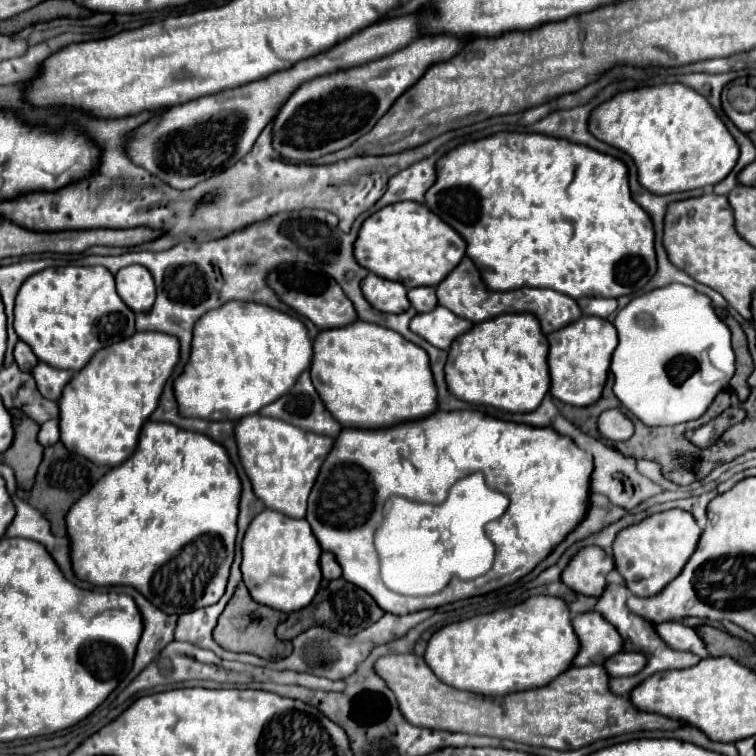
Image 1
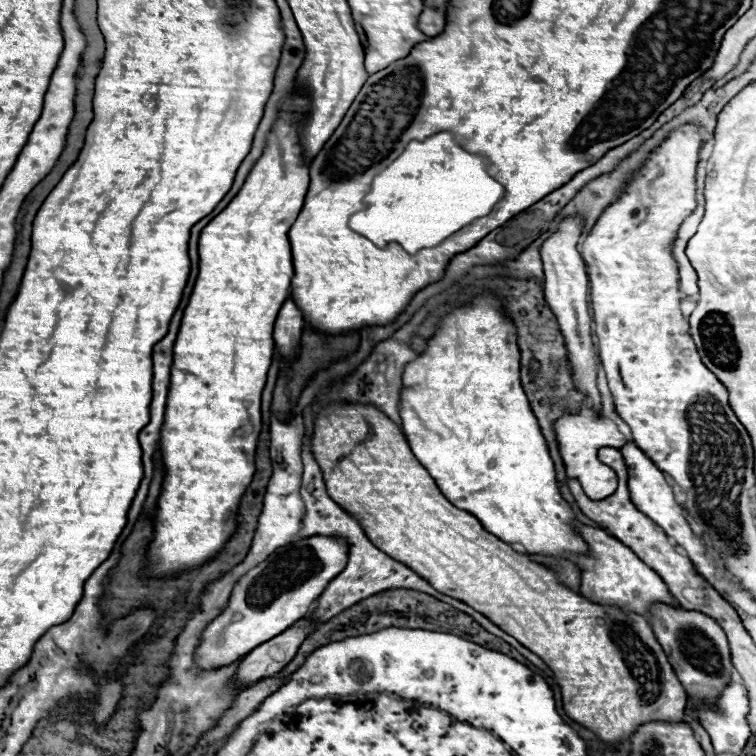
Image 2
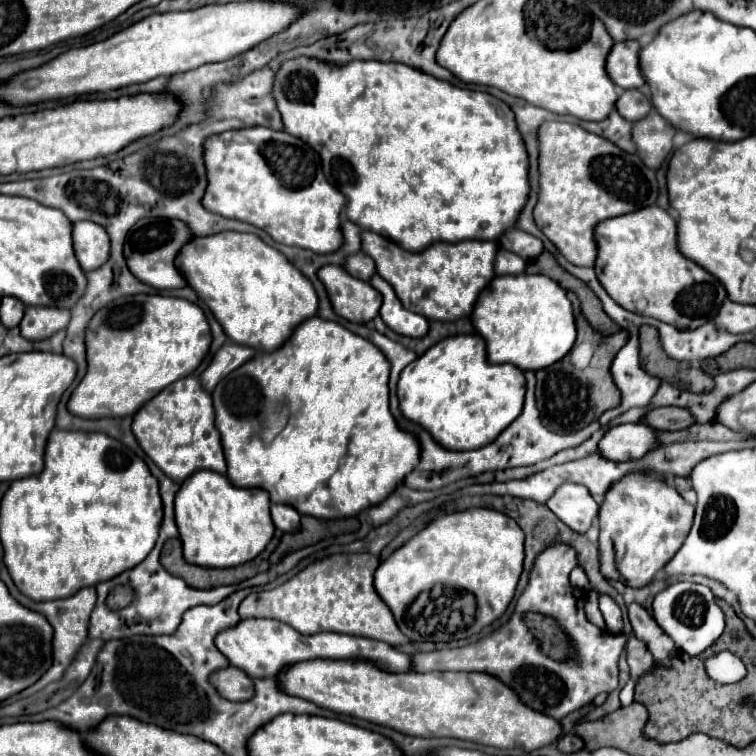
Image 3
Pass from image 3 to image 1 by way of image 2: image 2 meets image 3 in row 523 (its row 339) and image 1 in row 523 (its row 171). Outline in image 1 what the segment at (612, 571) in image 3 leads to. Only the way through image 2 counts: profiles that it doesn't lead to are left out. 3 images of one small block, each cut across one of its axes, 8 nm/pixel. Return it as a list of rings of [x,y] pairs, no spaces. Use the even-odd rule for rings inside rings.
[[[666,510],[660,514],[652,514],[644,518],[642,522],[624,528],[616,540],[614,540],[614,562],[616,570],[626,580],[628,590],[634,596],[650,598],[660,594],[672,582],[680,576],[682,568],[694,554],[698,540],[700,540],[700,526],[692,518],[692,514],[684,510]]]

